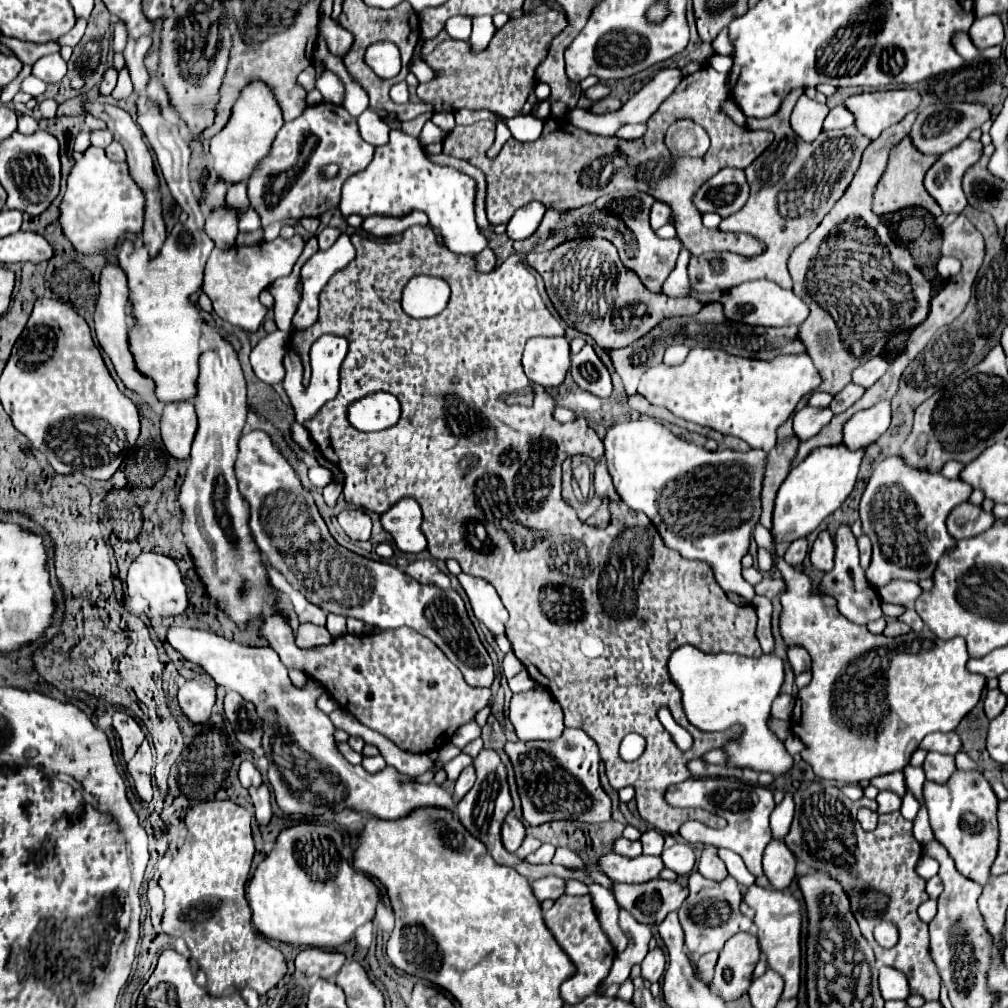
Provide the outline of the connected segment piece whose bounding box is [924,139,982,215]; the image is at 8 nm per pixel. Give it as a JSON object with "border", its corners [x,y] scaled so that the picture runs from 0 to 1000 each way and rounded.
{"border":[[[962,138],[954,140],[946,148],[938,150],[929,158],[929,162],[917,174],[917,186],[921,193],[935,205],[935,211],[954,211],[958,205],[958,195],[954,191],[952,180],[956,170],[966,164],[974,154],[974,142]]]}

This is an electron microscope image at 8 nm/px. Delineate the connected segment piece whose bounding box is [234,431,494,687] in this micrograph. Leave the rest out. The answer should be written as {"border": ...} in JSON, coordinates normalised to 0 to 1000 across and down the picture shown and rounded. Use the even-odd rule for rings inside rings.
{"border":[[[250,428],[238,436],[232,467],[236,485],[248,501],[248,527],[256,545],[308,598],[323,608],[353,612],[377,624],[409,622],[440,646],[440,650],[458,666],[464,680],[488,680],[488,654],[462,610],[458,592],[450,586],[417,580],[395,563],[357,553],[335,541],[325,529],[308,487],[300,483],[292,465],[262,428]]]}

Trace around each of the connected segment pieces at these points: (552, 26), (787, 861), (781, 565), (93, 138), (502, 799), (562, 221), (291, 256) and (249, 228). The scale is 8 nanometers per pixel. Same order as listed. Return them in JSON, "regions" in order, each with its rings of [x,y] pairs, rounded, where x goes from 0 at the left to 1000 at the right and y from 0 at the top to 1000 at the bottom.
{"regions":[[[[544,11],[544,13],[540,13],[540,15],[532,15],[532,13],[522,13],[522,15],[518,15],[518,17],[514,17],[514,19],[506,19],[498,29],[494,29],[492,33],[490,33],[490,37],[488,37],[488,41],[486,41],[486,45],[476,53],[476,55],[466,55],[466,51],[464,51],[464,43],[462,41],[452,41],[452,39],[442,39],[442,41],[438,41],[421,61],[425,63],[425,64],[429,64],[433,70],[435,70],[435,76],[431,78],[431,80],[427,80],[427,82],[421,82],[421,84],[415,84],[415,96],[417,96],[417,100],[423,100],[423,102],[427,102],[429,106],[431,106],[431,112],[448,112],[448,110],[454,110],[454,108],[488,108],[488,110],[492,110],[494,114],[498,114],[498,116],[512,116],[512,114],[518,114],[520,112],[520,108],[526,108],[526,106],[530,106],[530,100],[534,102],[534,98],[530,96],[530,86],[532,86],[532,66],[540,61],[540,57],[544,55],[544,45],[548,43],[548,39],[552,37],[552,35],[556,35],[558,31],[560,31],[560,27],[562,27],[562,17],[558,15],[558,13],[552,13],[552,11]]],[[[766,832],[760,838],[756,858],[758,858],[758,868],[764,872],[768,882],[780,882],[790,870],[788,846],[774,832]]],[[[776,555],[772,557],[772,564],[780,578],[774,590],[774,630],[782,642],[794,640],[806,652],[806,676],[792,688],[784,715],[788,729],[798,737],[794,749],[806,759],[812,771],[851,777],[893,765],[901,759],[905,747],[921,727],[946,725],[952,713],[970,697],[978,674],[958,666],[960,646],[954,632],[935,636],[919,622],[913,628],[903,626],[893,632],[863,628],[859,620],[849,620],[835,612],[825,590],[806,584],[806,574],[800,568],[784,563]]],[[[89,130],[89,142],[93,146],[105,146],[111,140],[111,132],[109,130]]],[[[478,743],[476,749],[470,753],[470,761],[472,761],[474,773],[472,773],[470,781],[460,789],[460,795],[456,795],[456,797],[452,799],[452,807],[454,807],[456,816],[458,816],[468,828],[472,828],[472,832],[476,832],[476,834],[484,840],[488,852],[490,852],[494,858],[510,860],[510,862],[512,862],[516,868],[520,868],[524,874],[532,874],[532,872],[536,872],[536,870],[552,868],[552,870],[556,870],[556,872],[573,872],[573,874],[577,874],[577,876],[587,876],[587,874],[589,874],[589,876],[595,876],[595,878],[599,878],[599,880],[603,880],[603,882],[607,880],[607,874],[603,874],[603,870],[599,870],[595,864],[575,866],[575,864],[565,864],[565,862],[562,862],[562,860],[558,860],[558,858],[548,858],[548,856],[546,856],[546,858],[528,858],[528,856],[518,854],[518,852],[514,852],[512,848],[504,846],[504,844],[500,842],[498,834],[496,834],[498,814],[500,814],[502,807],[508,803],[508,793],[506,793],[504,775],[502,775],[502,763],[500,763],[500,759],[498,759],[494,747],[482,745],[482,743]]],[[[611,189],[599,195],[593,195],[589,201],[579,203],[571,209],[542,209],[536,225],[520,239],[510,241],[512,251],[522,255],[524,251],[540,251],[563,237],[571,235],[597,235],[603,237],[615,253],[615,259],[621,267],[629,269],[641,287],[655,291],[659,277],[667,269],[667,261],[661,261],[661,239],[653,237],[643,223],[643,207],[647,205],[649,195],[639,189]]],[[[292,233],[290,237],[272,237],[268,241],[256,241],[250,245],[230,245],[226,249],[212,247],[206,255],[202,267],[202,291],[208,295],[212,309],[226,320],[240,324],[246,330],[254,330],[264,314],[262,303],[256,299],[256,291],[264,287],[272,277],[290,271],[298,251],[302,247],[302,237]]],[[[250,205],[236,211],[236,229],[238,231],[250,231],[250,229],[256,229],[258,225],[258,215],[254,213],[254,209]]]]}

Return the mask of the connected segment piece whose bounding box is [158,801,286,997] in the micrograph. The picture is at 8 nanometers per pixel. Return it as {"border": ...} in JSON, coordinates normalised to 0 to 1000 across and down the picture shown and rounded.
{"border":[[[198,795],[190,799],[185,807],[185,834],[177,848],[171,852],[167,864],[159,868],[159,880],[165,886],[165,904],[161,912],[163,926],[171,930],[181,930],[194,951],[196,959],[204,965],[204,981],[208,989],[218,989],[226,983],[252,981],[262,987],[284,967],[282,947],[272,941],[248,914],[248,898],[244,894],[244,874],[252,852],[252,834],[248,824],[248,807],[230,795]]]}

